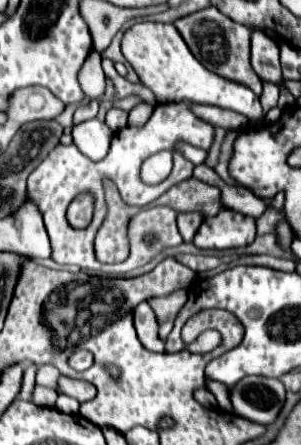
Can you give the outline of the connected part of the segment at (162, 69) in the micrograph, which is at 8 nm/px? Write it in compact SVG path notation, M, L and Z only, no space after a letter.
M136 23L124 31L122 39L122 53L126 61L132 65L140 83L152 89L158 103L200 103L200 105L214 105L220 109L232 109L236 113L246 115L250 121L264 119L262 107L258 97L240 83L232 83L220 75L214 75L204 65L194 59L190 49L186 47L182 35L174 25L166 23Z

